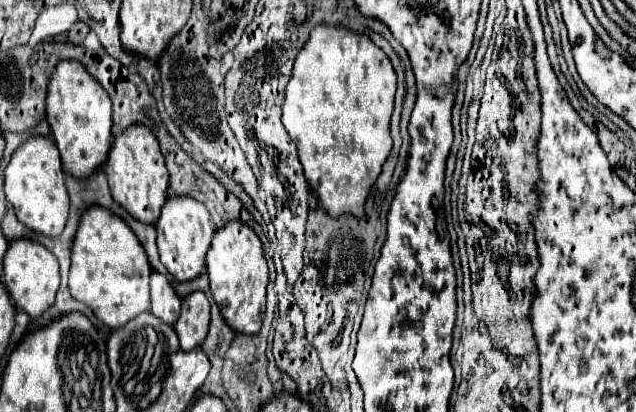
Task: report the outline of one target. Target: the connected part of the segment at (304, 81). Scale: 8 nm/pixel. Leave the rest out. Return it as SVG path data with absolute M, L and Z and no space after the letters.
M315 26L303 50L299 50L291 82L287 84L283 104L283 126L297 144L297 156L303 164L305 178L315 190L321 208L337 218L339 214L363 216L365 200L381 174L391 152L391 114L395 100L395 70L381 48L369 36L349 32L341 26Z

